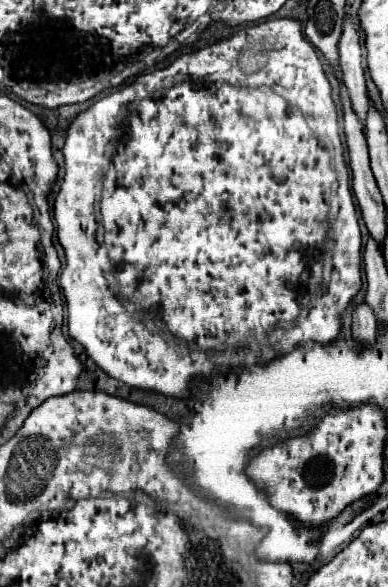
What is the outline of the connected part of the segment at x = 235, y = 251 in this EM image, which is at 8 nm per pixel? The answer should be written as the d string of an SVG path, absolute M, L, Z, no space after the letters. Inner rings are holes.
M273 18L273 20L267 20L267 22L259 22L259 24L251 26L251 28L241 28L241 30L233 32L233 34L231 34L231 36L227 36L227 38L219 38L219 40L215 40L213 44L207 44L205 48L197 48L197 50L191 50L191 52L179 54L179 56L173 60L173 64L171 64L171 66L167 66L167 68L163 68L163 70L155 70L155 72L149 72L149 74L141 74L141 76L137 76L137 78L135 78L135 82L133 82L129 88L123 88L123 92L121 92L120 95L117 92L111 92L111 94L103 96L101 100L97 100L95 104L91 104L87 110L79 112L79 114L71 120L71 124L69 124L69 128L67 128L67 132L65 132L65 142L63 142L63 160L65 160L65 174L63 174L63 180L61 180L59 192L57 192L57 196L55 196L53 216L55 216L55 222L57 222L57 238L59 238L61 246L63 246L65 260L67 260L67 264L65 264L65 268L63 268L63 272L61 272L59 284L61 284L61 288L63 288L65 298L67 298L67 312L69 312L69 336L71 336L77 344L81 344L81 346L85 348L87 356L89 356L89 358L93 358L93 360L95 360L95 364L97 364L103 372L107 372L111 378L115 378L115 380L119 380L119 382L123 382L123 384L127 384L127 386L131 386L131 388L153 390L153 392L159 392L159 394L165 394L165 396L183 398L183 400L185 400L185 398L189 398L189 394L191 394L191 380L207 378L207 376L215 374L215 372L217 372L217 368L251 368L251 366L255 366L255 364L267 364L267 362L271 362L271 360L279 358L281 354L285 354L285 350L283 350L283 348L289 344L289 340L291 340L291 338L289 338L289 336L265 336L265 334L267 334L267 330L269 330L269 328L275 328L275 326L283 326L283 328L287 328L287 326L289 326L295 318L299 318L299 316L301 316L301 310L303 310L303 308L301 308L301 298L305 298L307 294L309 294L309 296L314 296L313 301L310 303L311 310L309 310L309 314L307 314L307 318L305 318L305 320L299 320L299 322L295 324L295 330L297 330L297 326L299 326L299 330L303 330L303 336L339 336L339 334L341 334L341 326L343 326L341 316L343 316L343 312L347 310L347 306L351 306L351 304L353 304L353 298L355 298L355 296L359 294L359 290L361 290L361 228L359 228L359 220L357 220L357 212L355 212L355 204L353 204L349 168L346 161L343 160L343 146L341 146L341 138L339 138L337 108L335 108L335 102L333 102L333 98L331 98L331 84L329 84L329 80L327 80L327 74L325 74L325 70L323 70L323 64L321 64L321 62L319 62L319 58L317 58L315 46L313 46L313 44L305 38L305 34L303 34L303 26L301 26L301 22L299 22L299 20L293 20L293 18ZM131 104L133 104L133 108L131 108L131 112L129 112L129 120L127 120L127 124L125 124L125 126L123 126L123 130L121 130L121 146L117 148L117 154L113 156L113 160L111 160L111 164L109 164L109 170L107 170L107 176L105 176L105 180L103 180L103 166L101 166L103 146L111 140L111 136L115 134L115 129L119 128L121 122L121 110L123 108L122 106L130 106ZM99 196L101 196L99 210L101 210L101 222L103 222L103 230L105 230L105 246L107 246L107 250L109 250L109 256L107 256L107 250L105 250L103 246L99 246L99 242L97 242L97 238L95 238L95 234L97 234L95 208L97 208ZM109 258L111 258L111 264L113 264L111 274L113 274L113 278L117 280L117 286L119 286L119 296L121 296L123 300L133 302L139 310L155 310L155 312L157 312L157 316L161 318L163 326L167 328L167 332L171 332L173 336L161 336L161 334L157 336L157 334L149 332L149 330L145 328L145 324L143 324L143 322L137 322L137 320L135 320L135 316L137 316L137 314L125 314L125 312L123 312L123 304L121 304L121 300L117 298L117 294L115 294L115 292L111 292L109 282L107 282L107 278L103 276L103 272L107 272L107 270L109 270L107 266L111 266L111 264L109 264Z

